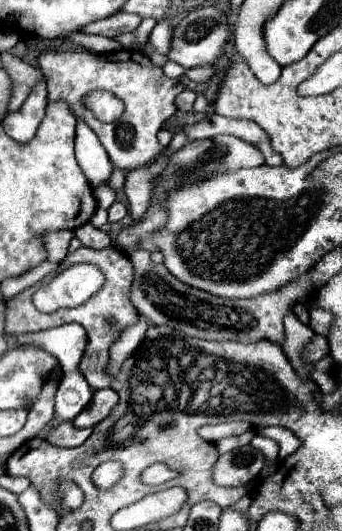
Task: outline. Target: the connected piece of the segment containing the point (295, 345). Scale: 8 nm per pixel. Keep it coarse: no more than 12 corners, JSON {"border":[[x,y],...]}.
{"border":[[293,307],[285,315],[285,355],[301,377],[307,375],[299,357],[313,329],[303,325]]}

